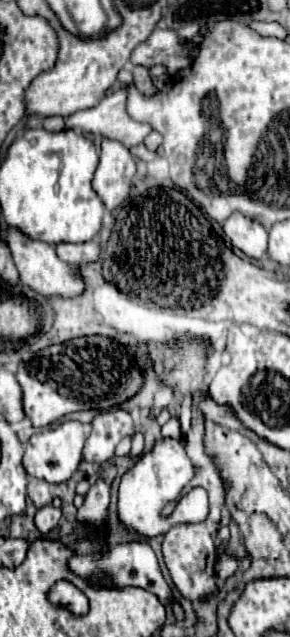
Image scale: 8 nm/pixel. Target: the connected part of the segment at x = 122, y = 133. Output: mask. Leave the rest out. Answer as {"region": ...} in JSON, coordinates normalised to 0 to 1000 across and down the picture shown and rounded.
{"region":[[[434,141],[372,148],[338,166],[228,182],[221,192],[234,201],[269,201],[276,207],[317,207],[379,220],[407,220],[434,232],[490,226],[524,207],[510,195],[469,192],[434,179]]]}

